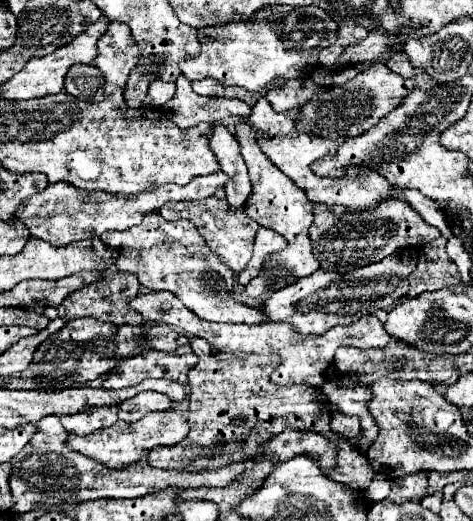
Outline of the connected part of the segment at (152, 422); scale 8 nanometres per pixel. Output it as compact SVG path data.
M169 409L165 411L165 415L145 415L145 419L135 423L117 421L113 427L105 427L93 435L85 435L85 439L81 439L79 435L69 435L69 447L73 447L73 451L79 451L95 459L97 463L109 469L123 469L129 467L131 463L141 461L141 457L153 447L177 445L181 439L187 437L187 433L189 433L189 423L185 421L185 417L179 411Z

